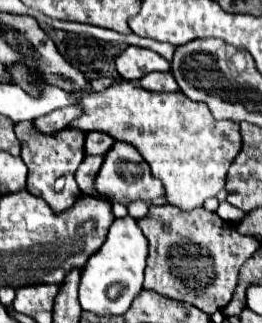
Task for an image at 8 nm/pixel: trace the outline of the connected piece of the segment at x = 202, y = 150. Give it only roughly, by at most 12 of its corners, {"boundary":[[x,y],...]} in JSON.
{"boundary":[[119,79],[69,127],[131,143],[167,203],[225,187],[239,123]]}

